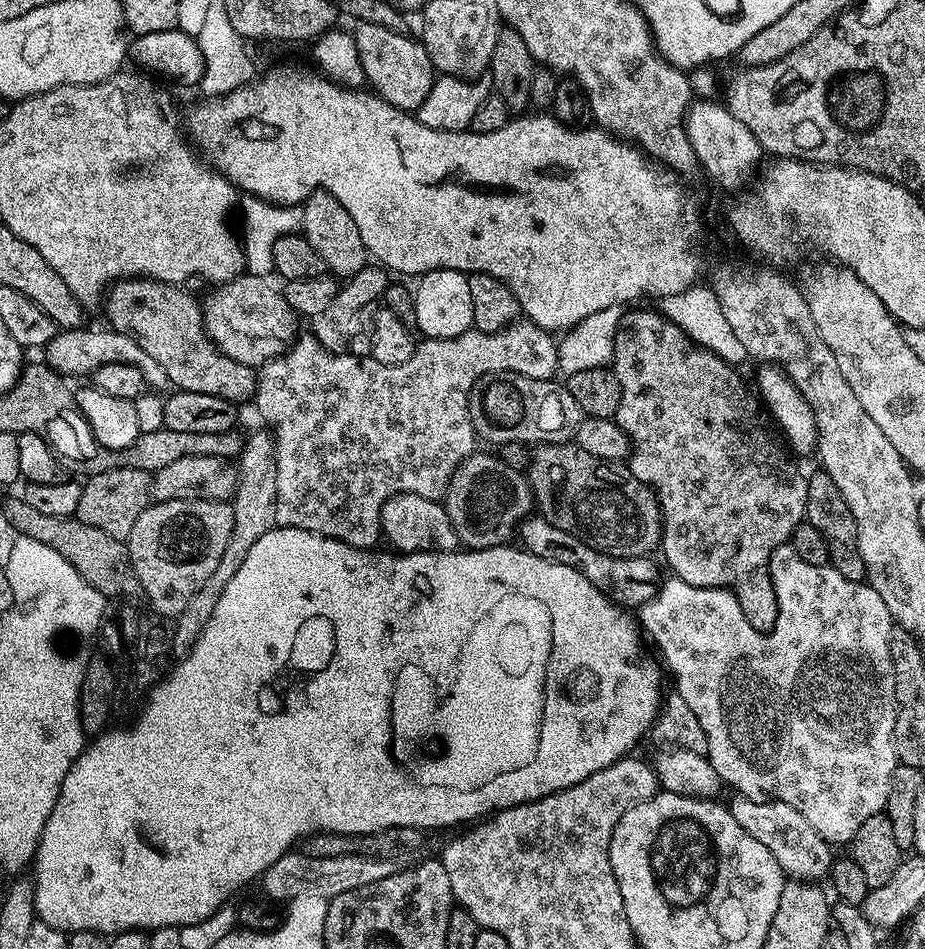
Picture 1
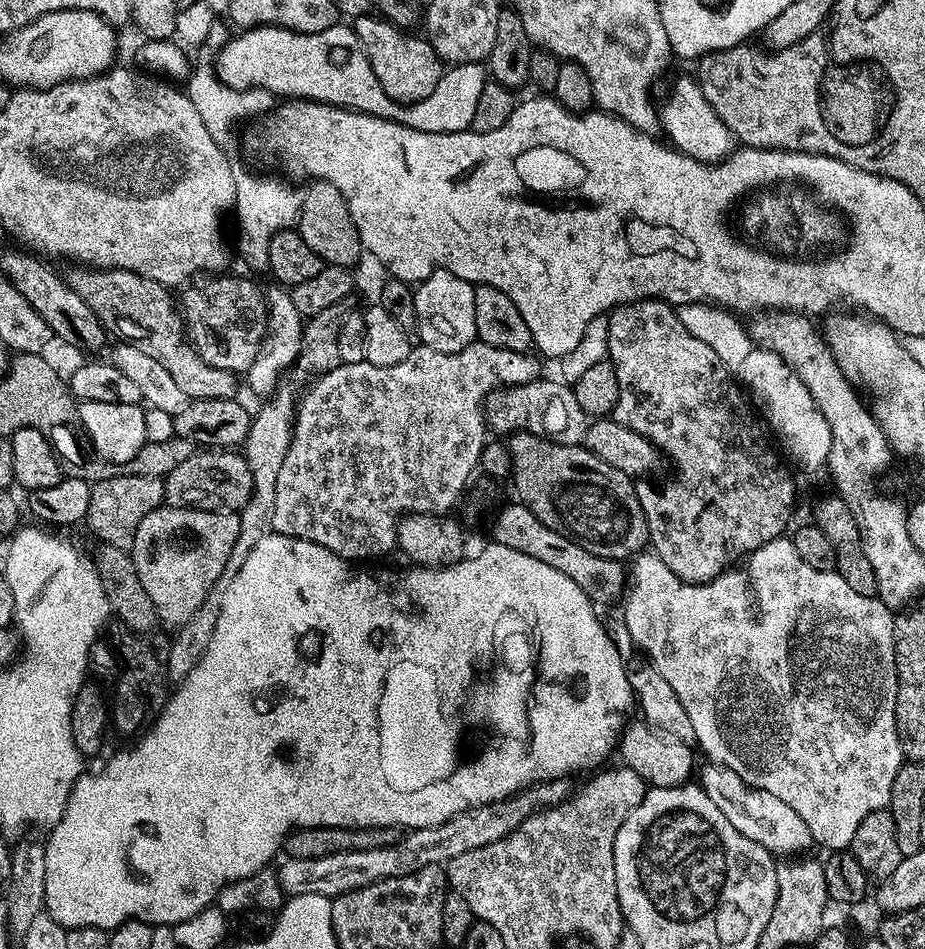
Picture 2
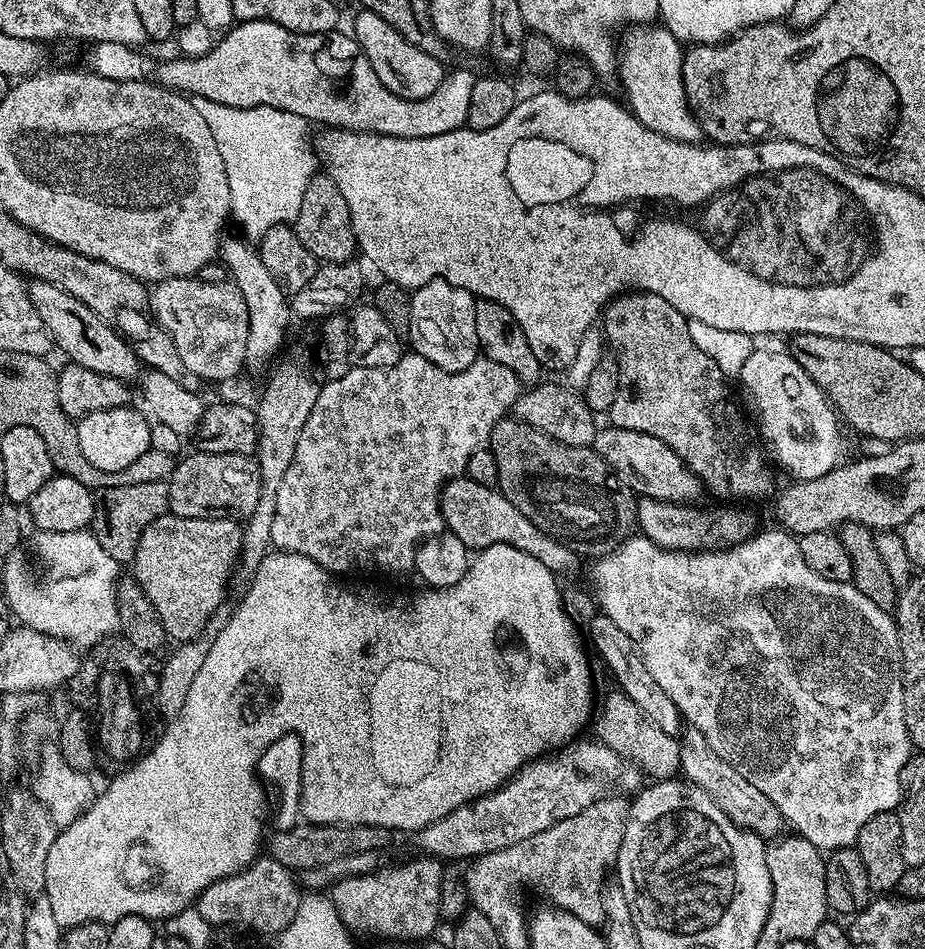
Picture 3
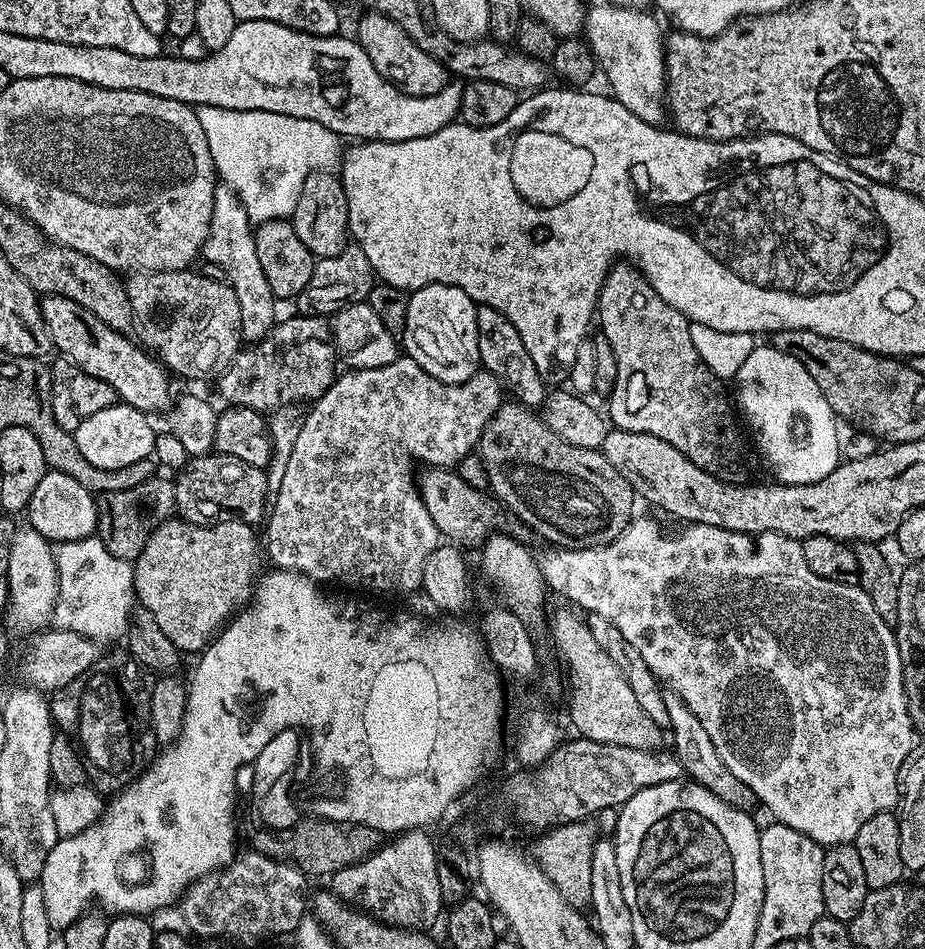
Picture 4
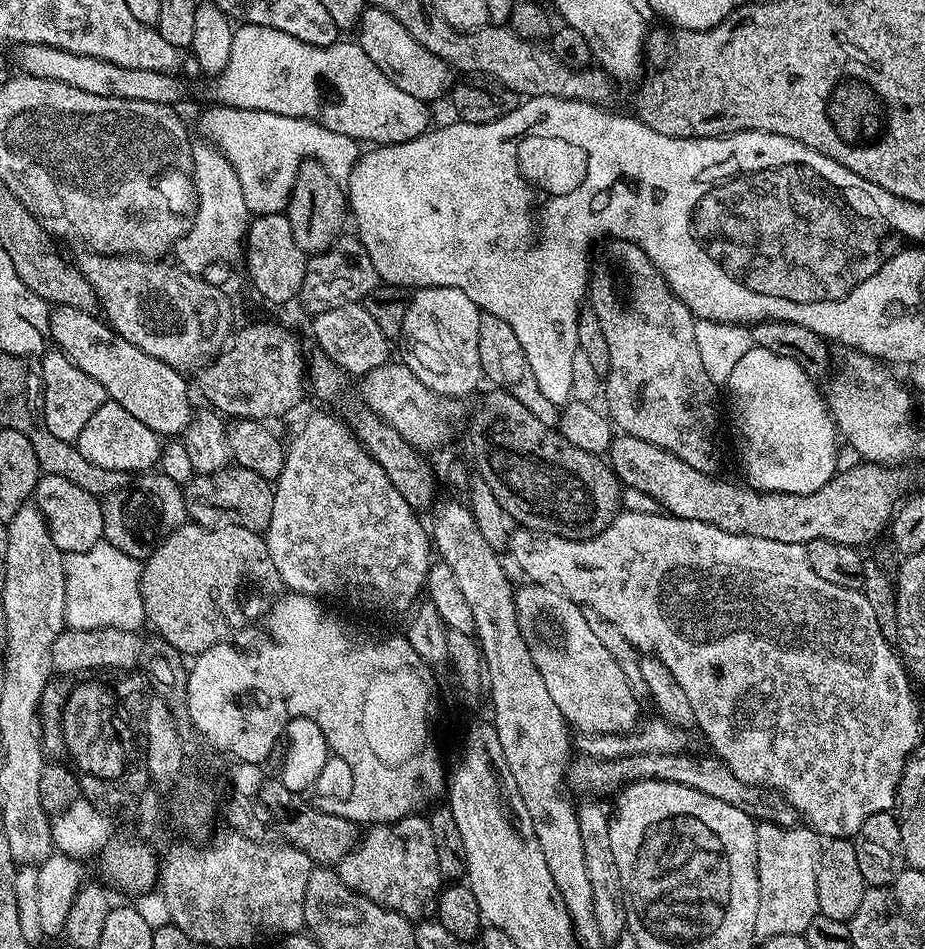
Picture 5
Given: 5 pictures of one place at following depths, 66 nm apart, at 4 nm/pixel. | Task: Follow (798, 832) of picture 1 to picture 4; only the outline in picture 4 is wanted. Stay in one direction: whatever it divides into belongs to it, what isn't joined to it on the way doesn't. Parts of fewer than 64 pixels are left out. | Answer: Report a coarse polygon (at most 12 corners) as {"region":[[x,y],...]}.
{"region":[[663,693],[672,753],[693,783],[736,808],[752,791],[718,758],[694,712]]}

